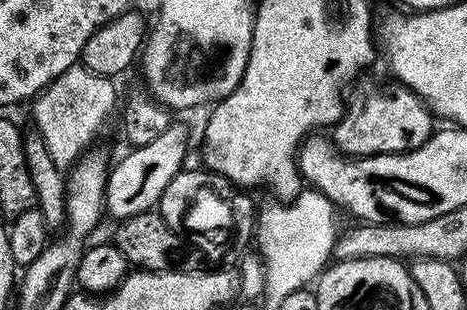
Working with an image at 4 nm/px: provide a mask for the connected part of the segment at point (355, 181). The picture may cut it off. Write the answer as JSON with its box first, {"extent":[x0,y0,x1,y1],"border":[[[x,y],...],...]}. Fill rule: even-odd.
{"extent":[300,143,422,225],"border":[[[309,143],[305,144],[300,155],[303,180],[310,182],[311,179],[314,182],[311,184],[327,195],[335,208],[342,210],[343,207],[348,214],[358,218],[355,220],[370,225],[377,224],[379,220],[418,223],[418,207],[422,207],[422,203],[418,203],[418,199],[410,199],[410,195],[402,195],[402,191],[394,191],[394,187],[382,179],[382,171],[374,171],[374,167],[378,167],[378,155],[343,157],[322,143]]]}

